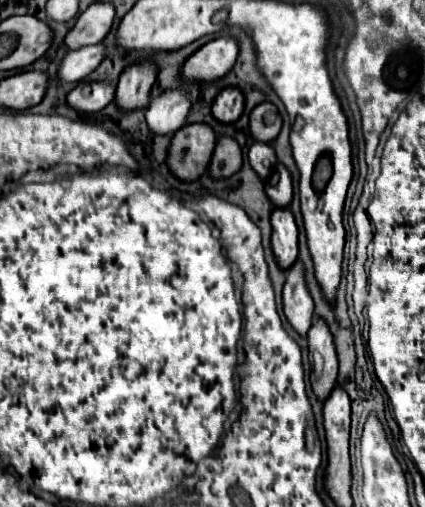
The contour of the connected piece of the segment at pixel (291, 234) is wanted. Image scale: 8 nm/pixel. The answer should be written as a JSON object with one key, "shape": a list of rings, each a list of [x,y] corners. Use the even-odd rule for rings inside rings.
{"shape":[[[286,208],[272,212],[272,250],[282,270],[288,270],[298,258],[298,228]]]}

